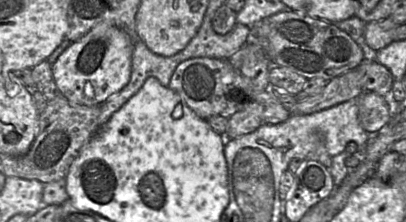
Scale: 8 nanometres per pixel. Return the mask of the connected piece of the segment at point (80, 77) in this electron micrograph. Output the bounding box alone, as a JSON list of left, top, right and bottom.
[52,23,133,105]

